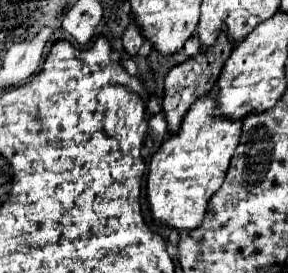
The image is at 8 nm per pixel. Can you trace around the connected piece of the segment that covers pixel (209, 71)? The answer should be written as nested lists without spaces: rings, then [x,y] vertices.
[[[224,37],[224,43],[226,43],[226,45],[224,45],[222,51],[218,51],[218,45],[220,45],[220,43],[216,43],[216,45],[208,47],[208,49],[204,49],[204,51],[200,51],[198,55],[186,59],[184,63],[174,65],[174,67],[170,69],[170,73],[166,75],[162,111],[164,111],[164,115],[166,115],[168,131],[170,131],[170,133],[178,131],[180,121],[182,121],[184,113],[188,111],[188,107],[190,107],[200,95],[204,95],[204,93],[208,93],[208,91],[214,89],[214,85],[216,85],[216,81],[218,81],[218,75],[220,75],[220,71],[222,71],[222,65],[226,63],[226,57],[228,57],[228,53],[230,53],[230,49],[232,49],[232,45],[234,45],[234,43],[232,43],[230,39],[226,39],[226,37]]]

